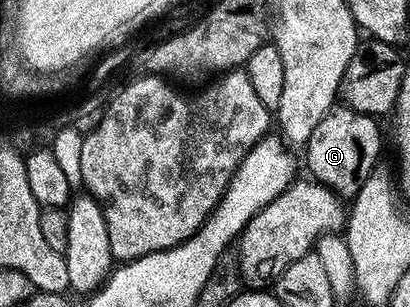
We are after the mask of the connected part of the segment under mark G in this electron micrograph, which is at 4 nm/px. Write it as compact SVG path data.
M338 103L330 109L316 131L312 131L306 140L306 169L311 178L320 185L326 185L343 199L352 199L364 187L368 175L379 168L378 156L382 153L382 133L378 130L379 122L367 113L358 113Z

